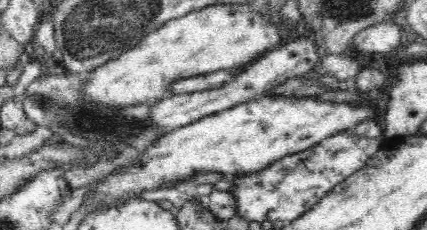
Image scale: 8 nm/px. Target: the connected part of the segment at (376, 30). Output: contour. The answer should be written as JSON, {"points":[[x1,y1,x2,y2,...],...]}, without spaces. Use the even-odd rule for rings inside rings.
{"points":[[392,20,368,26,354,36,352,49,358,52,390,52,400,48,401,22]]}

